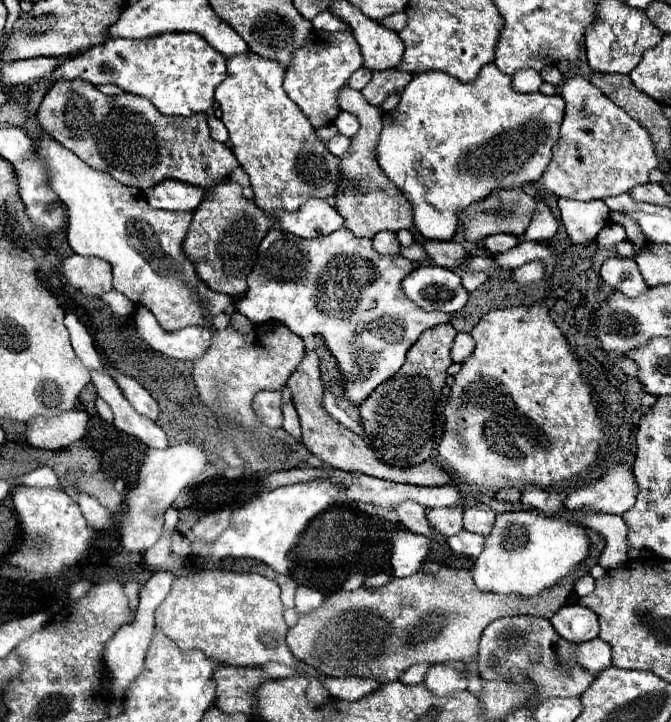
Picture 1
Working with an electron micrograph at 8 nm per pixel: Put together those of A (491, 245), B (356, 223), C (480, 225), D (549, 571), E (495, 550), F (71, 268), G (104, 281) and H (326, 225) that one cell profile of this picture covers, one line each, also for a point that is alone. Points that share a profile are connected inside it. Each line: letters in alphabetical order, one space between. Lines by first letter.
A
B
C
D E
F G
H

